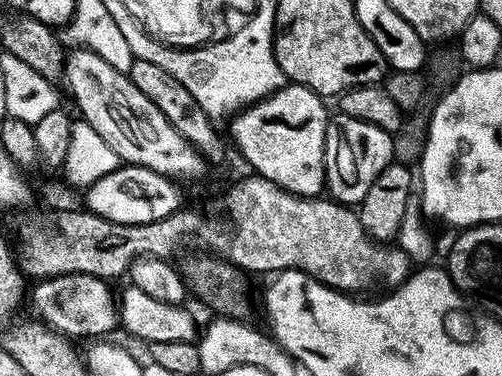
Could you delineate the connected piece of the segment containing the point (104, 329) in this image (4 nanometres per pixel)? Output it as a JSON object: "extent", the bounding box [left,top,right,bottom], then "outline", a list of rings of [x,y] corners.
{"extent":[30,273,118,340],"outline":[[[74,273],[73,275],[54,275],[51,279],[41,279],[35,284],[36,288],[31,288],[30,299],[36,306],[36,311],[41,320],[47,323],[53,331],[59,331],[65,337],[76,339],[95,340],[97,337],[108,337],[112,330],[118,327],[118,299],[110,288],[109,280],[99,279],[93,275],[83,275]]]}

